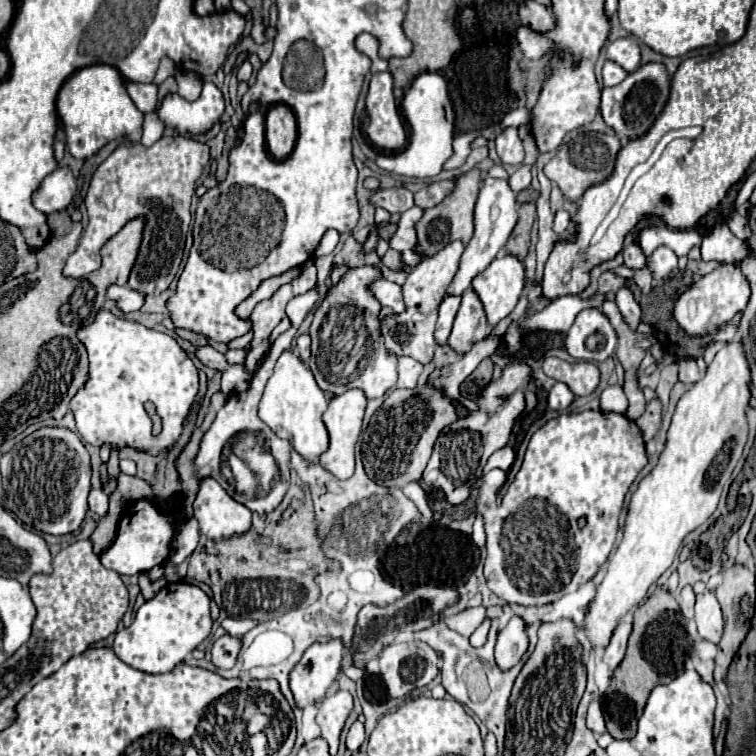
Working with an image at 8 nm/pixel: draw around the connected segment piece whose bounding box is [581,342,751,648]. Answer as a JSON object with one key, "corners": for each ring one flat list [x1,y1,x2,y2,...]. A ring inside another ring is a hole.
{"corners":[[731,342,717,352,703,380,693,384,677,402,671,426,667,430,665,450,661,452,658,464,639,482,637,490,633,492,627,508,625,526,623,526,623,538,607,564,603,582,597,584,595,596,587,606,587,614,581,630,593,648,597,646,605,648,609,644,609,638,613,636,613,630,617,628,621,616,625,616,633,606,643,602,649,586,655,584,657,578,671,566,673,558,677,556,683,544,683,538,695,528,699,528,715,512,723,484,731,476,747,442,745,406,749,404,751,398,749,384,751,384,751,372,747,366,743,346,741,342]]}

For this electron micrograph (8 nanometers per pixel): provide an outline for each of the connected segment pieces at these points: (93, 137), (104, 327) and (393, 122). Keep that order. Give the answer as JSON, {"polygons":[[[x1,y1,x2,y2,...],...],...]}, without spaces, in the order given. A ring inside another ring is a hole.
{"polygons":[[[93,64,77,70,65,80,57,94,57,112,65,126,65,142,73,158,89,158,111,140,137,144,141,140,143,112,127,94,125,80,117,68,109,64]],[[101,308,93,324,77,332,89,352,89,380,73,396,71,410,77,430,91,446,115,446,145,452,149,456,165,454,181,436,183,422,199,392,197,368,177,340,139,322,125,320],[145,402,153,402,163,422,159,436,151,434,151,418]],[[391,72,373,74,367,92,367,114,371,120,367,136,377,148,393,152,405,146,407,134,397,112]]]}

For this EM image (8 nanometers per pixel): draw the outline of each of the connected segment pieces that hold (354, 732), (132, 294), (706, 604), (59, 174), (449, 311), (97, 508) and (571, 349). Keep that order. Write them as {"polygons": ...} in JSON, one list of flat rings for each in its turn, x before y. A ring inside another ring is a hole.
{"polygons":[[[355,722,347,734,347,748,351,752,357,752,359,746,363,744,363,740,365,740,365,728,361,722]],[[109,286,107,290,107,298,115,300,117,306,123,310,123,312,133,312,133,310,139,310,143,304,145,304,145,294,129,288,129,286]],[[705,592,703,596,697,598,695,622,697,622,701,638,715,642,715,644,721,640,721,636,723,636,723,616,721,616,721,608,719,608,719,602,717,602,713,592]],[[67,166,57,168,41,182,39,190,33,196,33,204,43,214,59,212,71,204,75,192,77,192,77,182,71,170]],[[447,296,439,306,439,320,437,320,437,328,435,328,435,340,439,346,447,344,455,314,459,310,459,302,461,302,459,296]],[[91,488,88,496,88,507,98,516,104,516,108,512,109,497,102,488]],[[597,308,581,310,565,338,565,348,573,358,597,364,607,360,615,346,617,334,607,316]]]}

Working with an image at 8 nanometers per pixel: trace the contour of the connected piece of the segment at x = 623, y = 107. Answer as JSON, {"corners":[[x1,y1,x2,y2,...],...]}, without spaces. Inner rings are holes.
{"corners":[[645,64,643,68,629,74,621,84,603,88,601,96,601,114,603,120,625,140,637,138,649,130,649,126,655,122,655,118,661,114,665,102,669,96,669,76,665,72,665,66,661,64]]}

